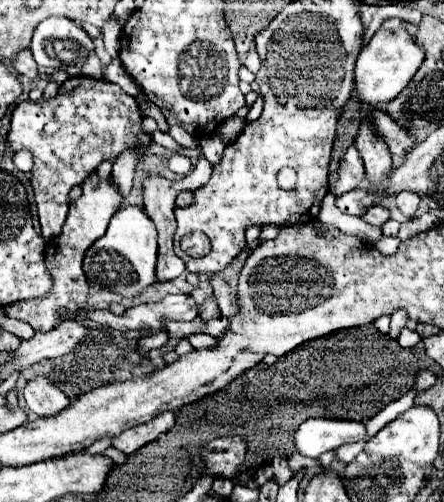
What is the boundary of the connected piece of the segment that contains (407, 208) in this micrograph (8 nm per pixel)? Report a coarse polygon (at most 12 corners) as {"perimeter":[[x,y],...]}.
{"perimeter":[[414,191],[396,195],[396,205],[404,215],[414,215],[420,195]]}

